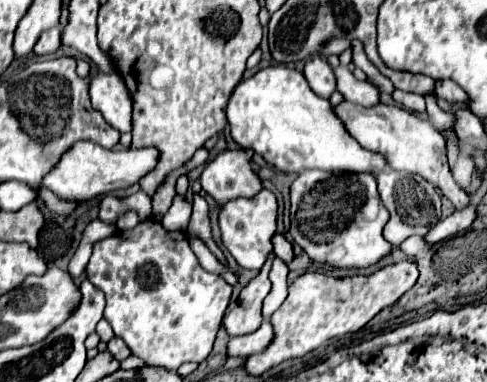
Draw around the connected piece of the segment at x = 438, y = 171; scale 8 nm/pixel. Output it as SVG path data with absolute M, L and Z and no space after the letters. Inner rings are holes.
M342 102L334 110L342 118L346 130L358 140L362 148L382 152L388 158L388 166L392 166L394 170L420 174L422 178L432 182L454 204L456 210L462 210L462 206L470 206L470 198L452 177L444 136L430 124L430 120L424 120L418 114L396 104L378 104L372 108L364 108L352 102Z

